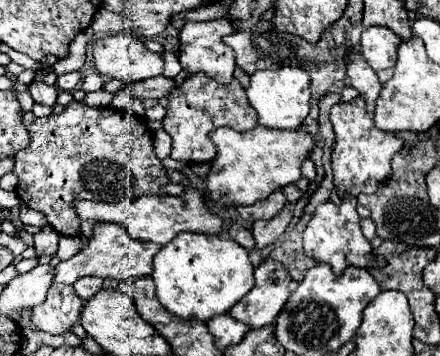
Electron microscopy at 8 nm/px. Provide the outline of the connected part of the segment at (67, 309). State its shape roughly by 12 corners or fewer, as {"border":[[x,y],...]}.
{"border":[[52,284],[30,322],[64,334],[80,318],[84,302],[72,286]]}

